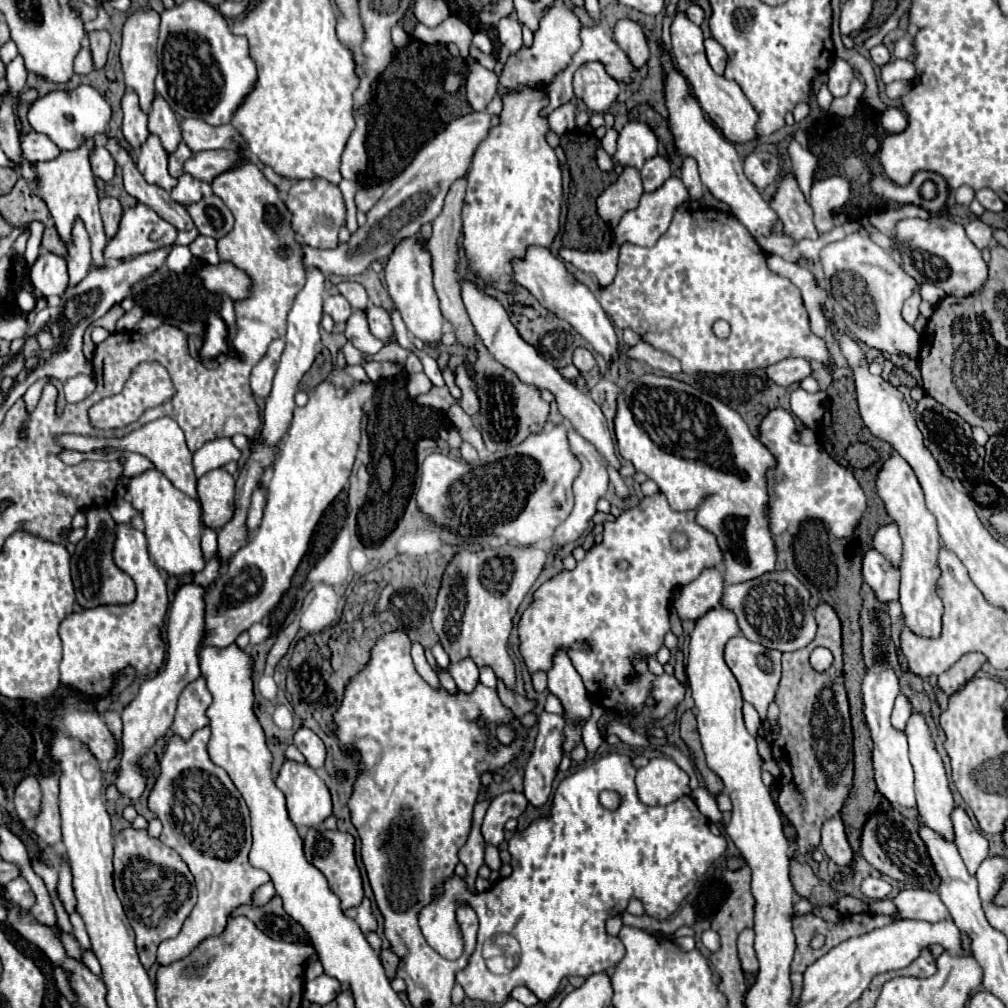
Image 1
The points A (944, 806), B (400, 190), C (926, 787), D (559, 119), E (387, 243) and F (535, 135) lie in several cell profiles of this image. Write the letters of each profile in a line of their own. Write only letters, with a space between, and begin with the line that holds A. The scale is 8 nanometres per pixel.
A C
B E
D
F

